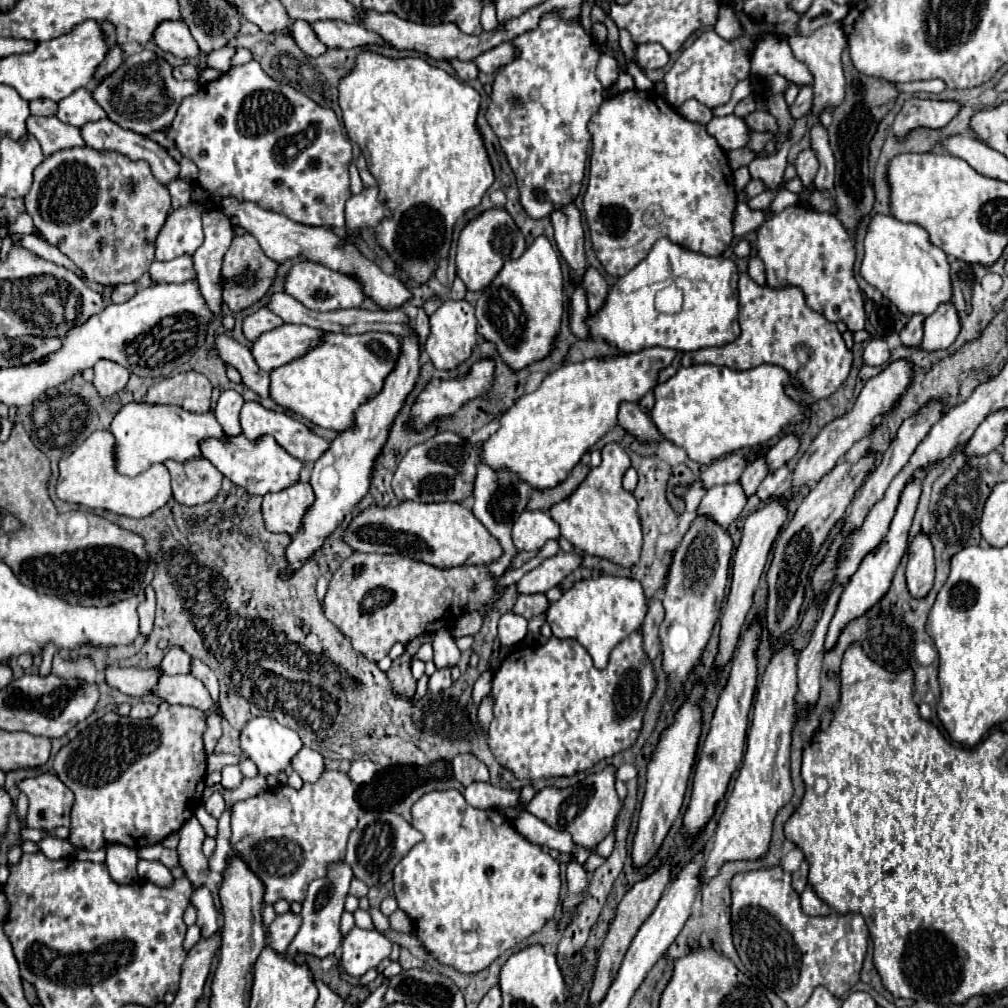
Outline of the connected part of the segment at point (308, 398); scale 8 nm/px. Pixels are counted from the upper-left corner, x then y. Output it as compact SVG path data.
M327 334L319 348L271 372L271 398L285 410L303 416L321 428L345 432L355 426L357 408L383 390L385 378L393 372L399 354L401 344L391 334Z

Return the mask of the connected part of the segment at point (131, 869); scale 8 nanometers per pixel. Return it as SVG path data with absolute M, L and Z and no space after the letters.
M109 844L105 848L107 858L105 866L109 868L109 876L119 884L137 882L137 850L123 844Z

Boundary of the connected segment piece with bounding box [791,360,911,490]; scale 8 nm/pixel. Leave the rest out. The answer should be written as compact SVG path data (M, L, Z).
M907 360L891 362L881 374L877 374L875 378L871 378L871 380L863 386L863 390L861 390L861 394L859 394L859 398L857 398L853 410L851 410L849 414L845 414L845 416L841 416L841 418L837 418L837 420L833 420L833 422L829 422L829 424L817 434L817 438L811 442L811 446L807 448L807 452L801 456L801 460L797 462L797 466L795 466L795 470L793 470L793 476L791 476L791 490L799 490L801 486L813 486L813 484L817 484L829 470L833 470L835 462L837 462L857 440L861 440L863 436L867 436L867 434L871 432L871 422L873 422L873 418L879 416L879 414L889 412L889 410L895 406L895 400L899 400L899 396L903 396L903 392L905 392L905 388L909 386L909 382L911 382L911 364L909 364Z

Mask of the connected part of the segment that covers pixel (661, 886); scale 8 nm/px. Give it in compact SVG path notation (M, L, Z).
M661 866L661 868L659 868L657 872L653 872L649 878L637 882L637 884L623 896L623 900L619 902L619 906L617 906L617 916L615 916L615 920L611 922L611 928L609 928L609 932L607 932L607 936L605 936L605 940L603 940L603 946L601 946L601 950L599 950L599 960L597 960L597 970L595 970L595 978L593 978L593 988L591 988L591 992L589 992L589 1002L587 1002L589 1006L595 1006L595 1004L599 1004L599 1002L605 998L609 986L613 984L613 980L615 980L615 976L617 976L617 970L619 970L619 966L621 966L621 962L623 962L623 958L625 958L625 952L627 952L631 940L635 938L635 934L637 934L637 930L641 928L641 924L643 924L643 922L651 916L651 912L655 910L655 906L657 906L657 902L659 902L659 898L661 898L661 894L663 894L663 890L665 890L667 884L669 884L669 866Z

